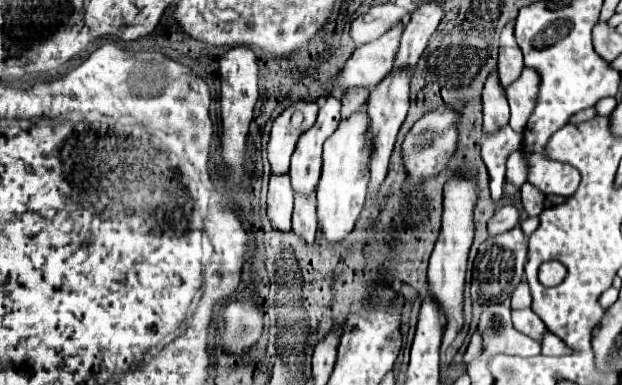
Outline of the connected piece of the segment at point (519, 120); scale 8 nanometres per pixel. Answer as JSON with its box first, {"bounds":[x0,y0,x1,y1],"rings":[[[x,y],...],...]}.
{"bounds":[505,69,539,133],"rings":[[[525,69],[521,77],[511,87],[505,89],[509,107],[511,107],[509,125],[515,133],[521,133],[525,129],[525,123],[535,105],[537,87],[539,87],[539,75],[533,69]]]}

